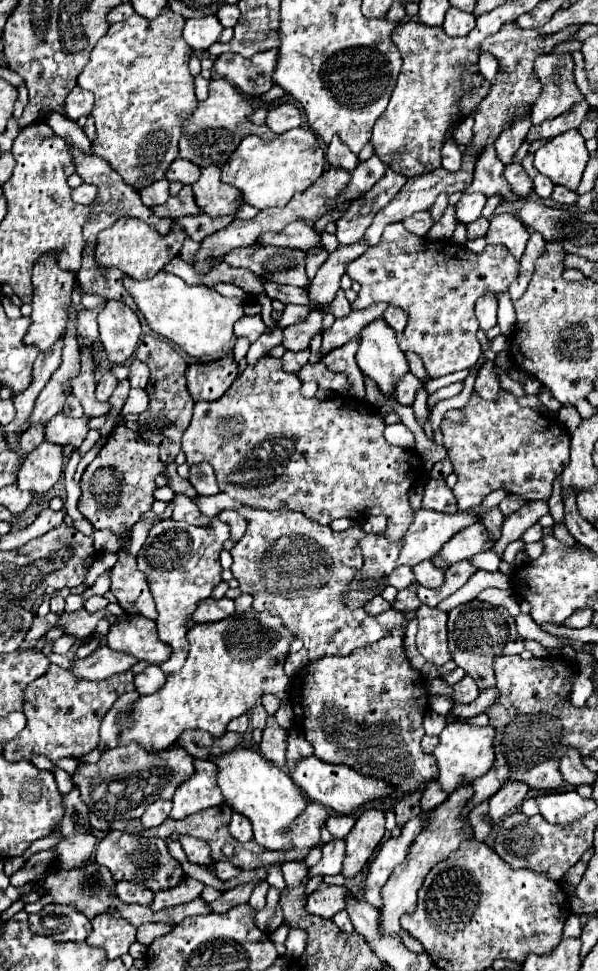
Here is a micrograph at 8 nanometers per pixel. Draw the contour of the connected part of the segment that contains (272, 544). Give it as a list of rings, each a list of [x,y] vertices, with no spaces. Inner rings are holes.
[[[226,493],[198,497],[196,505],[200,513],[209,518],[217,516],[220,509],[234,509],[248,521],[244,539],[230,551],[234,557],[230,569],[240,583],[240,591],[254,597],[252,607],[256,611],[278,615],[284,625],[304,641],[304,647],[310,651],[310,661],[324,655],[350,655],[354,649],[386,637],[386,633],[396,627],[406,631],[406,617],[400,611],[388,609],[378,617],[370,617],[362,607],[352,611],[340,601],[342,591],[362,567],[362,551],[358,549],[358,541],[366,535],[362,527],[332,531],[310,521],[304,513],[290,509],[274,513],[252,509],[230,499]]]

